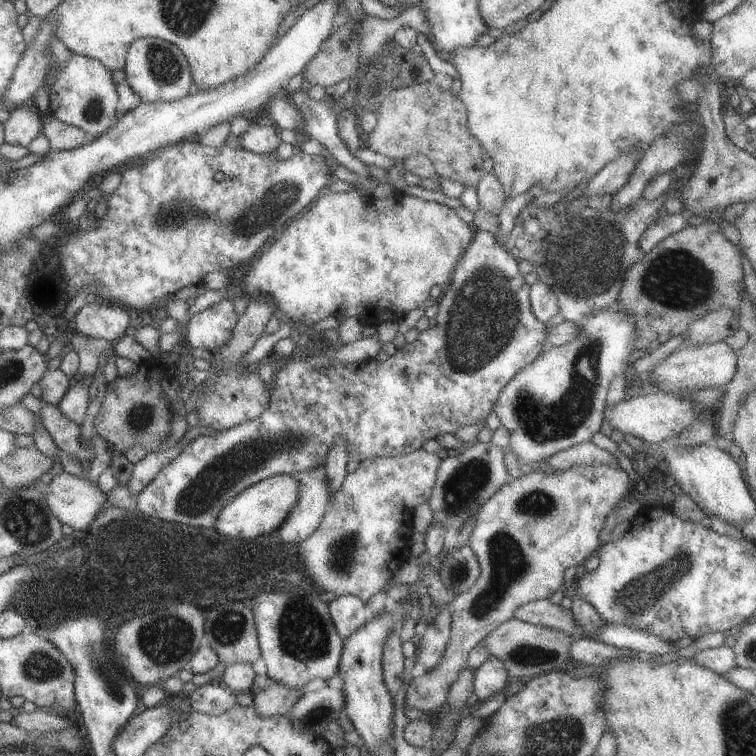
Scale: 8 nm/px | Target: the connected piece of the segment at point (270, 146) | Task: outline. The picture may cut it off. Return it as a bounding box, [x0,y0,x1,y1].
[237,122,281,154]

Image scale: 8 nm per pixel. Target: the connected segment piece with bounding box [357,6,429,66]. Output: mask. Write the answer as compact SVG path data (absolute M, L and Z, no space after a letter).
M417 6L413 8L407 8L405 12L401 12L399 16L391 18L391 20L381 20L381 18L367 18L359 24L357 28L357 36L359 36L359 62L361 66L369 64L371 58L377 54L377 52L387 52L387 48L391 46L391 38L393 34L403 28L403 26L409 26L409 28L415 28L419 32L423 32L427 36L427 22L421 14L421 10Z

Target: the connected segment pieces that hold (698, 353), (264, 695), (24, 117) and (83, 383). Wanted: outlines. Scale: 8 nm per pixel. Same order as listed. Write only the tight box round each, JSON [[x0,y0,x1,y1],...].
[[645,340,737,392],[251,680,307,718],[3,104,43,146],[57,376,93,426]]

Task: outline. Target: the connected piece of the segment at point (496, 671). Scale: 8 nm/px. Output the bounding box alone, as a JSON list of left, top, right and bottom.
[473,658,507,702]

